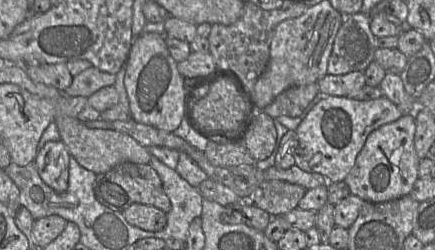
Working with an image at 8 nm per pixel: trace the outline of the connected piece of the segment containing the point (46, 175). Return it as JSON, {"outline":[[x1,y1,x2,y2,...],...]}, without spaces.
{"outline":[[62,140,47,142,37,153,35,165,41,179,53,190,63,193,68,188,70,153]]}

